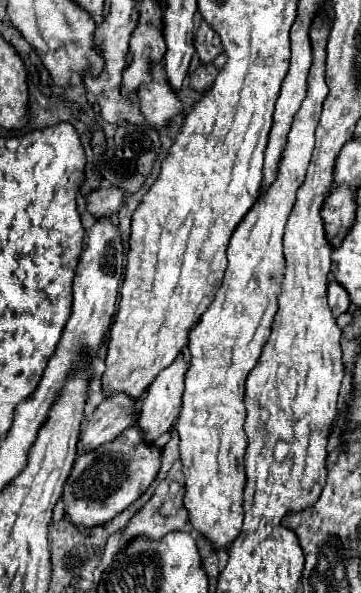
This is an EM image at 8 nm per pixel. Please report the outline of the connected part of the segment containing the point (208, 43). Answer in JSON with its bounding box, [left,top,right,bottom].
[195,21,221,63]

